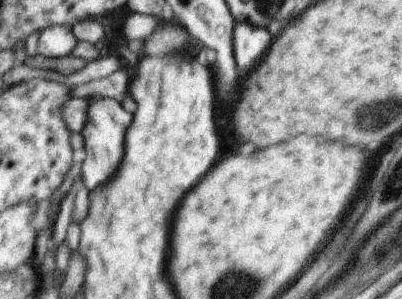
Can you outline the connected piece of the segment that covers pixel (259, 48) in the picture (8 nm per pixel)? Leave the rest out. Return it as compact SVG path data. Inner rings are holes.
M241 21L235 27L233 41L235 41L235 59L239 65L239 73L241 77L245 77L261 63L263 55L269 51L273 43L273 37L269 31Z

